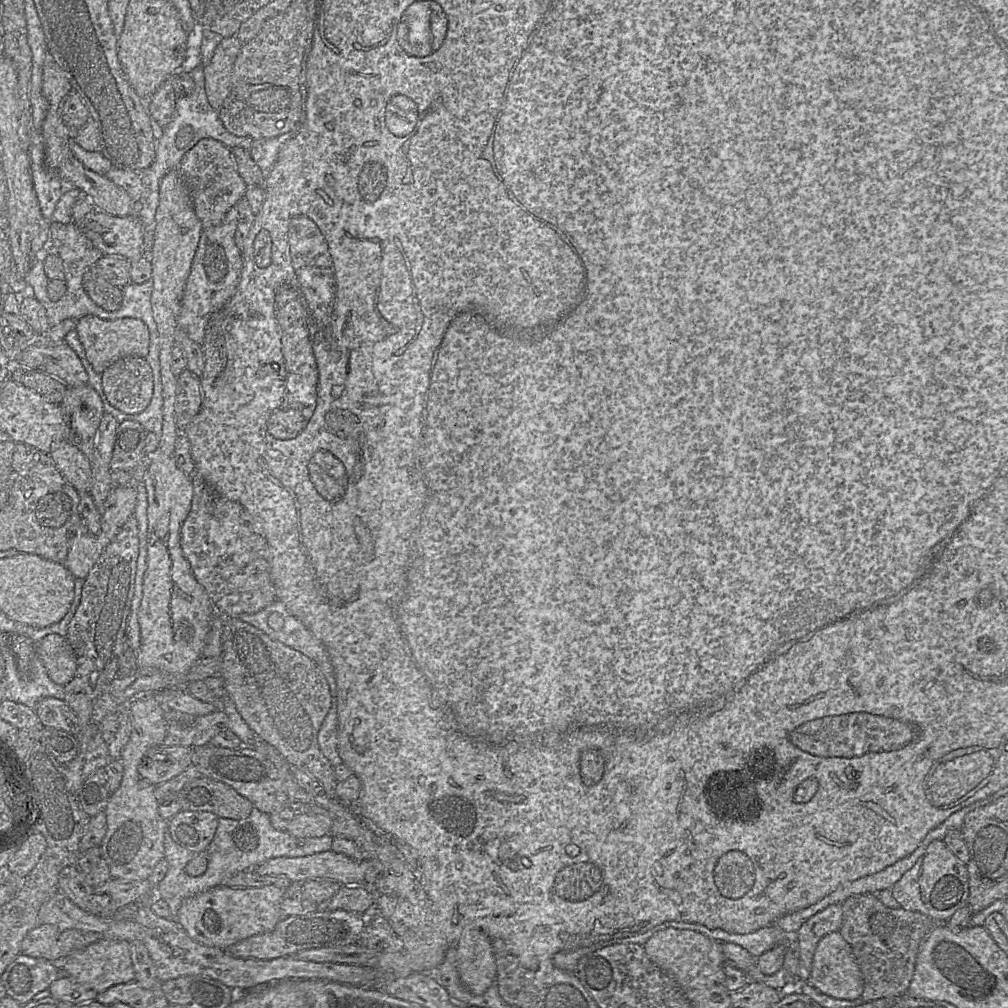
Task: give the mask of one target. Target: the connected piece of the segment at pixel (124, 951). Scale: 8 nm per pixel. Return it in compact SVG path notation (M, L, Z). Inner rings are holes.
M101 939L89 946L73 952L60 961L62 974L99 993L108 988L135 981L135 971L131 960L131 943L125 940Z

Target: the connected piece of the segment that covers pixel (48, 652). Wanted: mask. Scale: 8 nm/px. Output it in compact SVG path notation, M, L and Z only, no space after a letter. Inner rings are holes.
M59 634L44 637L36 644L36 654L53 682L64 687L73 679L76 655L66 637Z

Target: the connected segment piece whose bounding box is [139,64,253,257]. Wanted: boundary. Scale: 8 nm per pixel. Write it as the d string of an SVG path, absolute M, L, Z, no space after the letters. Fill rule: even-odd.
M196 66L191 72L195 85L193 92L184 98L176 99L174 117L162 130L161 137L156 141L155 159L144 171L140 172L143 185L142 208L139 217L143 224L144 255L149 257L155 234L155 215L159 204L160 183L163 177L172 170L178 169L182 157L192 149L201 139L212 138L227 148L241 147L250 151L253 139L250 137L237 137L226 130L219 118L218 111L213 109L205 91L204 66Z

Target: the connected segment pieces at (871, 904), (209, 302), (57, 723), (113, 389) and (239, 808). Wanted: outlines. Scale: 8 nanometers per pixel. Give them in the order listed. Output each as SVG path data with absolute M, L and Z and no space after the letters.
M873 893L855 894L842 902L842 905L843 919L839 932L851 946L862 974L864 988L860 998L864 1002L871 1002L905 994L914 974L919 947L935 928L937 922L920 912L905 910L902 907L890 908Z
M232 207L220 225L203 228L194 255L190 275L181 299L178 324L191 340L201 346L204 342L208 320L231 299L241 280L243 257L242 251L235 244L237 225L238 211L236 207Z
M53 697L42 699L35 709L40 725L45 728L63 730L74 736L80 731L80 725L75 713L64 700Z
M146 358L118 359L103 371L101 381L109 403L124 413L141 413L151 401L153 374Z
M208 777L195 779L180 791L186 811L208 811L219 818L246 821L254 805L231 786Z

